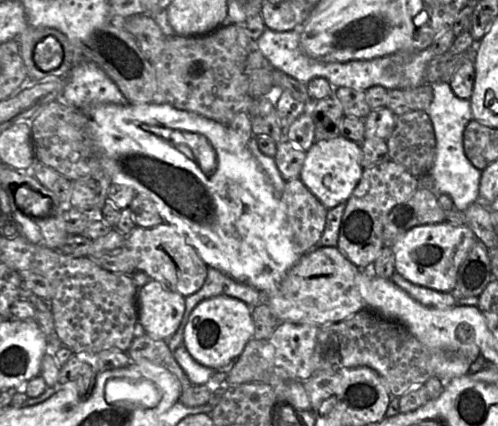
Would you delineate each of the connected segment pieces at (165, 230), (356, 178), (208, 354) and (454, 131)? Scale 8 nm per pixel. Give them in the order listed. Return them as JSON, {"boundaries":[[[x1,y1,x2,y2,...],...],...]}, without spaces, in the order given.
{"boundaries":[[[165,222,148,229,135,227,127,236,127,248,136,271,145,272,151,279,184,297,199,291,206,280,209,267,197,251]],[[339,135,333,139,315,141,306,151,305,160,299,178,322,204,331,209,347,202,359,183,363,166,360,143]],[[221,295,204,300,193,309,184,330,183,345,199,364,218,370,236,360,253,337,252,308,238,299]],[[449,82,430,84,433,88,433,99,427,109,431,119,435,138,436,155,429,175,432,178,431,189,437,194,449,195,454,208,464,211,474,202,480,202,479,186,482,171,477,169,467,158,463,147,463,133,472,117,469,99,457,97,451,89]]]}

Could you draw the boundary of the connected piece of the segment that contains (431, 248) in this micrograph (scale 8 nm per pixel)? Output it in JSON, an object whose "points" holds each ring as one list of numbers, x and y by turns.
{"points":[[448,222,413,227,391,246,395,256,395,272,408,281,440,292,452,292,457,272,477,238,467,225]]}

